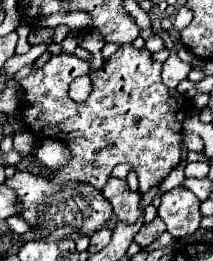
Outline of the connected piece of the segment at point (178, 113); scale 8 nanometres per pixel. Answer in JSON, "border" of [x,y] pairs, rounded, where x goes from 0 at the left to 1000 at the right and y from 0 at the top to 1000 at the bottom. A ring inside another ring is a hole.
{"border":[[[568,169],[559,192],[512,230],[493,230],[484,261],[455,276],[427,276],[418,238],[362,215],[324,215],[324,207],[239,215],[239,230],[192,268],[164,268],[99,307],[99,337],[127,360],[127,383],[99,398],[99,460],[117,460],[117,483],[174,529],[192,506],[202,529],[296,536],[343,582],[333,621],[305,644],[258,651],[258,667],[239,674],[249,697],[399,697],[474,728],[484,705],[512,690],[521,651],[549,628],[606,628],[653,674],[653,736],[681,743],[718,713],[756,705],[756,690],[784,682],[793,659],[850,613],[850,582],[840,582],[840,552],[859,536],[850,490],[906,398],[887,375],[869,375],[831,345],[793,345],[756,314],[756,245],[709,222],[709,199],[690,184],[634,192],[615,169]],[[399,284],[427,284],[427,314],[437,314],[427,360],[399,391],[343,391],[324,375],[324,322],[343,314],[343,299]]]}

